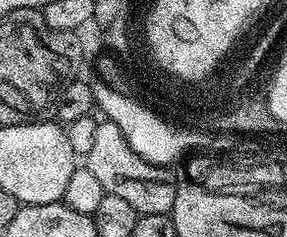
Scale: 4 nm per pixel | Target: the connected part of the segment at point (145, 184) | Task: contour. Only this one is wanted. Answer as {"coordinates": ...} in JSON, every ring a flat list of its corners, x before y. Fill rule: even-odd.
{"coordinates":[[98,120,95,140,87,155,87,168,98,177,105,194,119,195,119,199,124,199,125,202,131,203,131,207,135,207,138,215,172,214,178,182,178,178,173,177,174,170,142,159,131,147,131,143,127,143,123,131,119,131,115,123]]}

